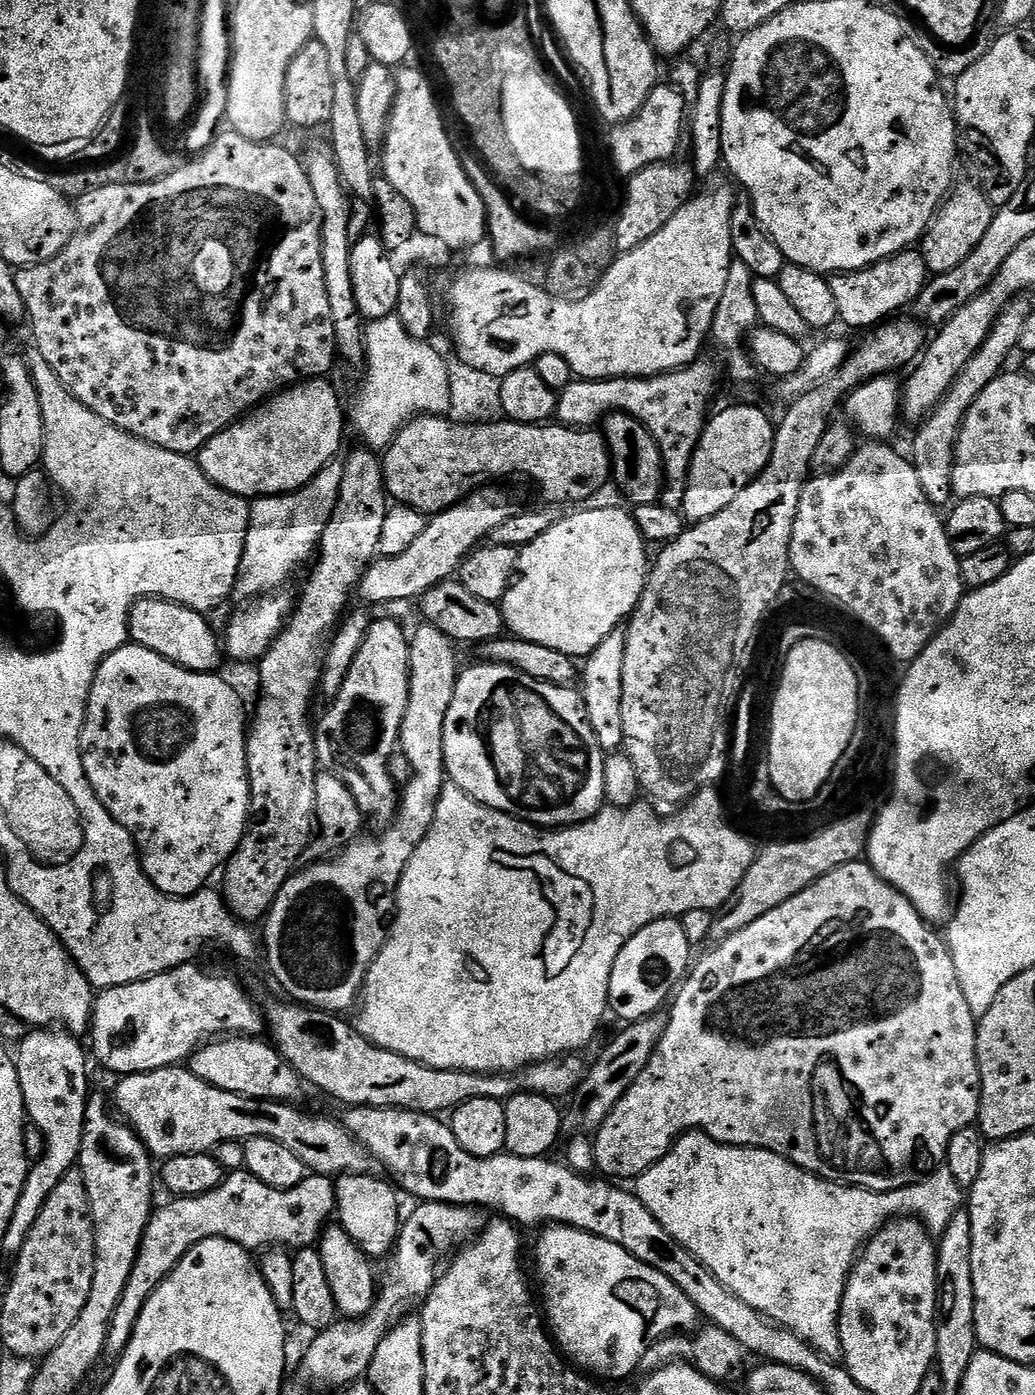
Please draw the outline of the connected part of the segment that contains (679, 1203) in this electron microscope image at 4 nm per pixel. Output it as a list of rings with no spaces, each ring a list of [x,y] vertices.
[[[699,1130],[678,1137],[658,1163],[636,1177],[634,1195],[654,1218],[658,1218],[666,1234],[690,1250],[720,1285],[744,1304],[751,1304],[761,1316],[800,1336],[821,1356],[833,1362],[842,1356],[840,1303],[848,1275],[872,1235],[889,1220],[905,1214],[915,1214],[929,1232],[939,1234],[950,1226],[950,1218],[962,1208],[962,1190],[947,1166],[937,1168],[922,1182],[910,1184],[899,1192],[871,1192],[821,1180],[765,1148],[733,1148],[730,1144],[719,1144]]]

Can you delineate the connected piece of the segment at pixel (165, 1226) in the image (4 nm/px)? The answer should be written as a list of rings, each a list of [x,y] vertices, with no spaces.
[[[247,1170],[230,1172],[225,1175],[224,1181],[214,1190],[201,1196],[181,1196],[172,1198],[153,1211],[148,1220],[146,1230],[142,1234],[142,1242],[138,1250],[138,1258],[134,1262],[134,1270],[130,1270],[130,1279],[126,1281],[126,1290],[122,1290],[122,1298],[114,1310],[114,1318],[110,1318],[110,1334],[106,1334],[106,1346],[104,1347],[103,1359],[109,1362],[119,1360],[120,1355],[126,1350],[130,1338],[134,1334],[134,1326],[138,1326],[138,1318],[150,1302],[150,1294],[158,1290],[158,1286],[182,1262],[182,1258],[198,1242],[210,1238],[222,1238],[234,1242],[238,1246],[248,1249],[249,1253],[256,1254],[261,1250],[299,1250],[311,1248],[319,1241],[324,1229],[329,1227],[336,1210],[336,1186],[333,1177],[319,1174],[305,1175],[304,1181],[293,1188],[271,1188],[266,1186],[254,1174]]]

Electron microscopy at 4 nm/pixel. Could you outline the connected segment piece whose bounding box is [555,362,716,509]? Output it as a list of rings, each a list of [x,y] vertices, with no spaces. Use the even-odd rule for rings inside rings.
[[[697,362],[675,372],[661,372],[659,376],[616,376],[612,380],[573,379],[558,394],[555,419],[570,427],[587,429],[603,421],[610,412],[627,412],[658,442],[664,463],[664,488],[659,503],[679,509],[688,489],[688,471],[692,456],[700,445],[704,426],[710,419],[708,407],[716,392],[716,372],[708,364]]]

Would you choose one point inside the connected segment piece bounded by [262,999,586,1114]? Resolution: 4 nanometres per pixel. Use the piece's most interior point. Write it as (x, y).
(327, 1052)

